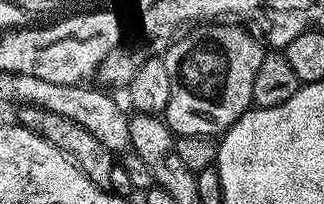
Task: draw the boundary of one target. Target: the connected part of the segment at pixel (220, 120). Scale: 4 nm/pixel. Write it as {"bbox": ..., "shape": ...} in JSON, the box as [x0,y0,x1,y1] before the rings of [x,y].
{"bbox":[164,21,264,136],"shape":[[[214,21],[209,25],[195,26],[181,36],[181,38],[183,37],[182,40],[179,38],[165,48],[164,58],[168,65],[168,77],[172,77],[172,93],[168,97],[164,118],[175,136],[221,136],[229,131],[231,125],[245,111],[251,110],[254,101],[252,97],[252,81],[256,78],[256,69],[260,69],[264,48],[258,44],[256,36],[249,35],[244,28],[233,27],[230,23],[233,22]]]}

